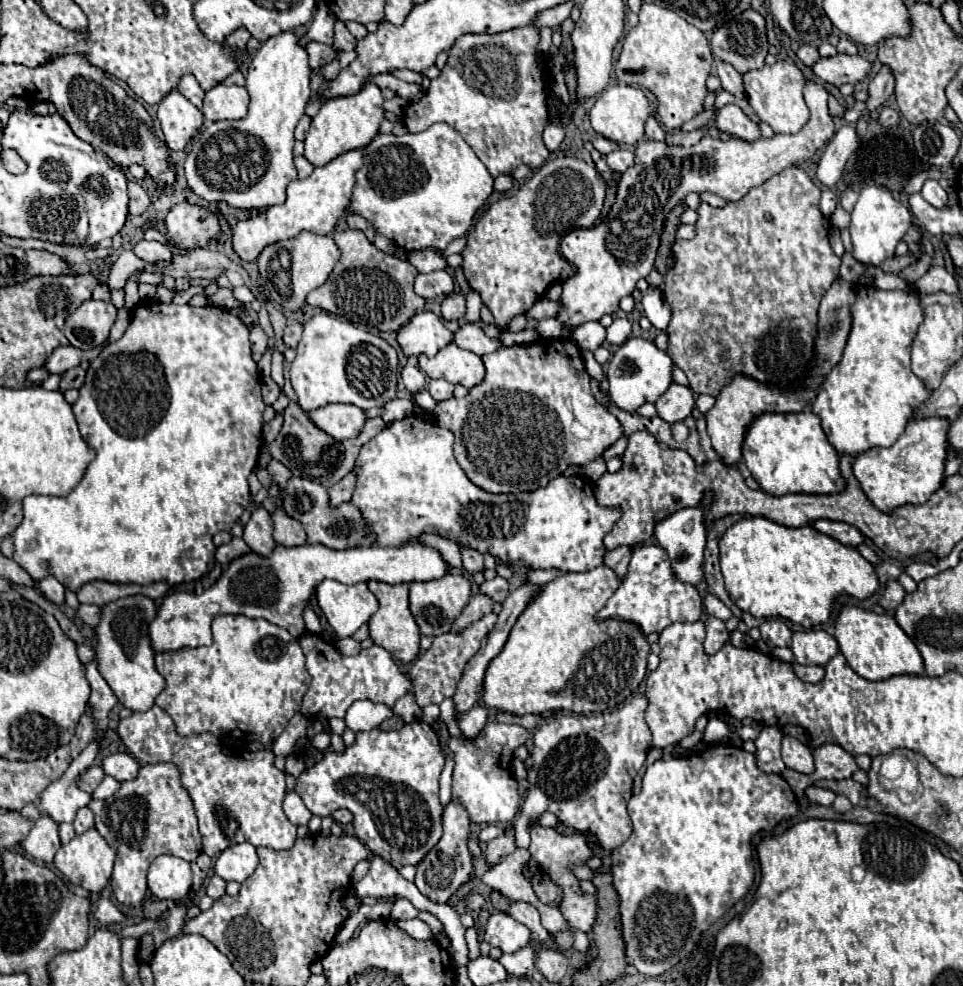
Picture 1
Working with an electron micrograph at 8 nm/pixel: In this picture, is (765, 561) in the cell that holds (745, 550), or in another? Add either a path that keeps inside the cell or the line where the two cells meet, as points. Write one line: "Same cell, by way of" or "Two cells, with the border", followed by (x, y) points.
Same cell, by way of (758, 553)

